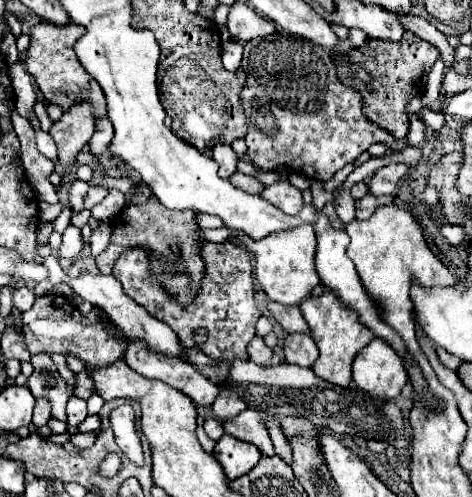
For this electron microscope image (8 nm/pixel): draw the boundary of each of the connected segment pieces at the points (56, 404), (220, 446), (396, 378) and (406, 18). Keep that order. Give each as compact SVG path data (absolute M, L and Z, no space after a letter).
M41 352L41 354L35 354L31 358L31 364L33 364L33 374L31 378L27 380L27 386L29 390L33 392L35 398L47 398L49 404L51 404L51 412L53 412L53 418L59 418L65 422L65 406L69 402L71 396L75 396L75 386L67 384L57 366L51 362L49 354Z
M223 434L221 440L215 444L213 456L223 466L223 472L229 480L247 474L261 460L261 452L257 450L257 446L241 442L229 434Z
M373 338L353 360L353 382L371 396L393 400L407 380L401 356L383 338Z
M397 14L399 22L405 26L405 30L417 34L419 38L435 44L441 52L441 58L445 60L445 66L451 66L455 62L455 50L449 46L447 36L443 32L439 32L433 24L429 24L425 18L413 16L413 14Z

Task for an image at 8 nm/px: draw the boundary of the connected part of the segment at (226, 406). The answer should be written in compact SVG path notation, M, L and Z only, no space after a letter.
M221 388L221 394L217 396L215 404L211 406L213 414L219 418L219 420L231 420L235 418L239 412L243 412L247 406L243 404L243 400L239 400L239 396L233 396L231 390L225 390Z

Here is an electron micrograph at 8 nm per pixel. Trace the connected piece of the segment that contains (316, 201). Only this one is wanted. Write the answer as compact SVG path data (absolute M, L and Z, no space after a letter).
M315 180L315 182L311 184L311 192L313 192L313 208L315 208L317 212L321 212L321 210L323 210L323 206L325 206L327 202L333 202L339 195L339 190L341 187L342 184L331 194L329 194L329 192L325 192L325 190L321 188L321 182L319 182L319 180Z

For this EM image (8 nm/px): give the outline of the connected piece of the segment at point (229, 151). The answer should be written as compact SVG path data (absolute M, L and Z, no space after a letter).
M217 144L217 146L213 146L213 160L219 164L219 176L221 178L229 178L237 168L235 168L235 164L237 164L237 154L233 152L233 148L231 146L227 146L227 144Z

